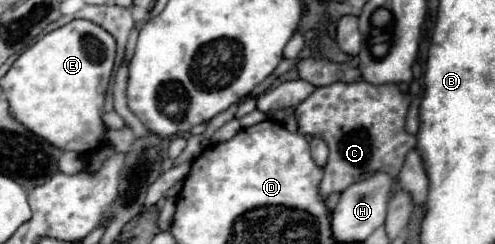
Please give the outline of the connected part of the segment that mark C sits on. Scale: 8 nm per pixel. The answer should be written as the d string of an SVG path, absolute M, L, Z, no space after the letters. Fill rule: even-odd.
M363 79L353 83L333 83L317 87L295 109L297 127L303 135L321 137L329 147L327 173L319 183L319 195L327 199L331 193L341 193L369 173L387 173L397 179L405 155L415 147L415 137L405 131L405 117L413 95L395 83L371 85Z

